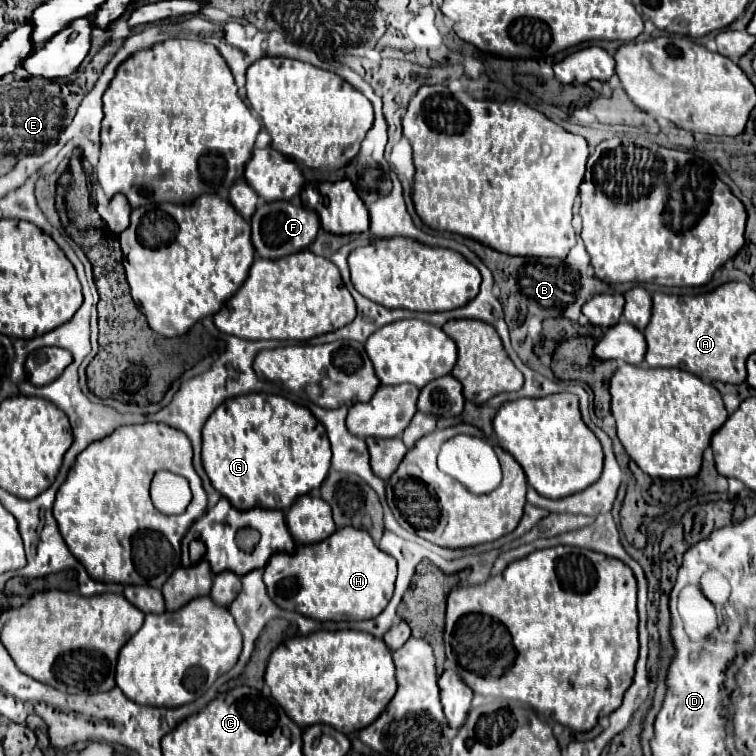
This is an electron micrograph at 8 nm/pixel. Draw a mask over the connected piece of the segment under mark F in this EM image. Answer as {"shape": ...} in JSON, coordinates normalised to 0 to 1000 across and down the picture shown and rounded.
{"shape":[[[385,266],[348,269],[345,274],[340,274],[337,284],[332,287],[332,319],[340,337],[348,343],[369,343],[369,340],[406,329],[417,319],[422,303],[425,303],[425,295],[417,279],[401,271],[393,274]]]}

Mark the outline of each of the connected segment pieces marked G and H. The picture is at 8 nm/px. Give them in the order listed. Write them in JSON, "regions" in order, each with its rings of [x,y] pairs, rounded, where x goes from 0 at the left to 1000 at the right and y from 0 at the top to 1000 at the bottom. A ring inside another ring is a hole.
{"regions":[[[[329,520],[300,528],[274,554],[269,565],[269,618],[282,644],[313,673],[380,673],[396,655],[411,652],[433,631],[438,615],[438,594],[427,560],[409,541],[390,536],[372,522]]],[[[451,697],[422,718],[398,718],[390,731],[364,731],[351,747],[348,769],[369,803],[422,821],[491,819],[515,798],[522,776],[522,739],[504,729],[480,700]]]]}

